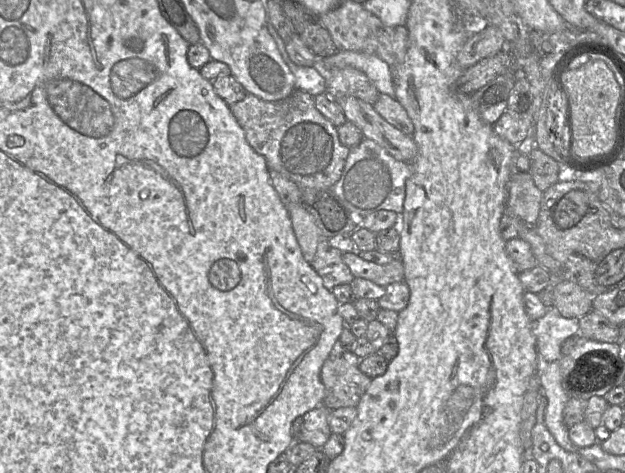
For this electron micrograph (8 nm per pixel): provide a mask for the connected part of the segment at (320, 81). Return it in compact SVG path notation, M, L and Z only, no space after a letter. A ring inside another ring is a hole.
M267 22L267 28L284 62L295 77L295 89L305 91L312 96L324 94L326 92L326 81L321 74L313 67L302 67L293 63L286 52L285 42L277 35L269 22Z

